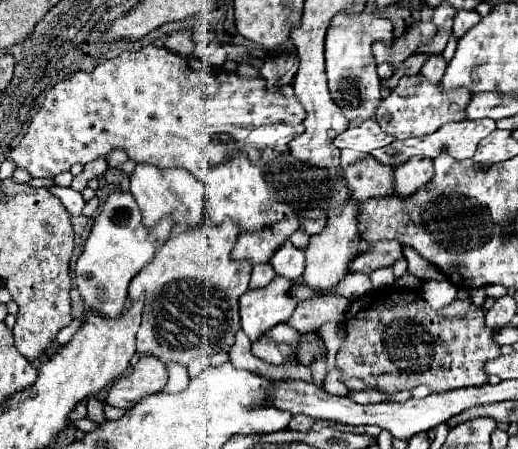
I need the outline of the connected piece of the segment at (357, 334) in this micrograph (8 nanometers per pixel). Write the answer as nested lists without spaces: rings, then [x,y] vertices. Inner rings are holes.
[[[377,290],[349,304],[343,328],[345,338],[337,350],[337,368],[341,372],[343,384],[349,390],[375,388],[383,394],[393,394],[399,390],[413,390],[423,384],[437,394],[465,386],[479,386],[489,382],[485,364],[501,356],[501,346],[493,340],[493,330],[485,326],[483,308],[475,306],[471,298],[467,300],[455,298],[451,304],[433,310],[419,292]]]

